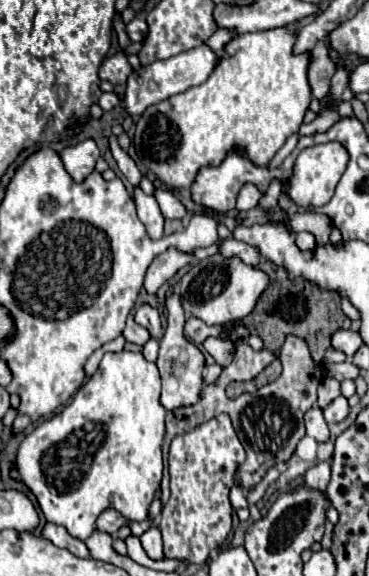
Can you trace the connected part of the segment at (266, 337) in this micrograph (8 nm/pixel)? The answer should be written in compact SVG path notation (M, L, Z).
M262 260L262 264L258 264L256 268L262 268L262 272L266 272L270 278L268 288L260 296L262 306L258 306L258 310L254 308L254 312L250 316L224 326L224 334L220 334L220 336L226 338L228 330L232 330L236 324L244 324L252 334L256 332L262 338L266 350L276 354L280 350L280 346L284 344L284 336L288 336L288 332L296 332L296 336L304 336L304 340L308 340L308 346L312 348L312 356L316 356L316 362L322 362L326 348L330 348L332 334L340 328L350 328L350 324L352 324L340 310L340 294L324 292L324 290L308 284L306 280L292 282L292 280L288 280L288 274L284 272L284 268L276 268L276 264L272 264L268 260Z

